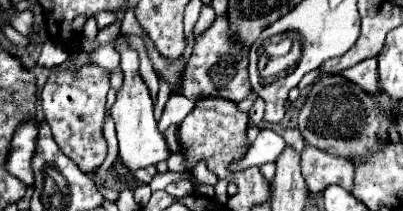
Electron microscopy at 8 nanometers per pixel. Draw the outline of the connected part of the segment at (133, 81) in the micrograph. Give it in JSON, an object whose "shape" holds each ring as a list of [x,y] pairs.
{"shape":[[[120,34],[112,40],[116,52],[120,54],[120,68],[124,74],[124,82],[122,88],[116,92],[116,102],[112,104],[110,112],[112,118],[116,122],[116,134],[118,134],[118,142],[120,142],[120,160],[128,170],[138,170],[138,168],[146,168],[150,164],[158,164],[160,160],[168,160],[170,158],[170,150],[166,146],[164,136],[158,132],[154,114],[152,114],[152,106],[154,100],[148,92],[146,82],[140,76],[140,64],[138,64],[138,52],[128,44],[128,40]]]}

